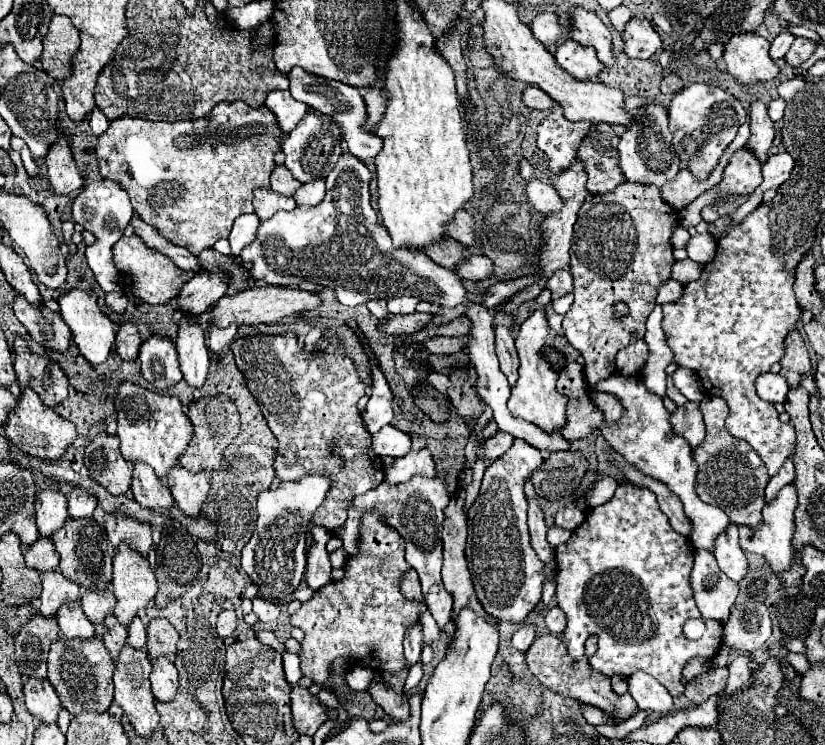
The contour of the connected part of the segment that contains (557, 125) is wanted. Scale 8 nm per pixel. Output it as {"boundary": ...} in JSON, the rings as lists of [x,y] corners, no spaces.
{"boundary":[[[559,106],[551,108],[551,114],[541,122],[537,132],[537,146],[549,158],[551,174],[563,174],[575,160],[577,148],[589,130],[589,122],[569,122]]]}

